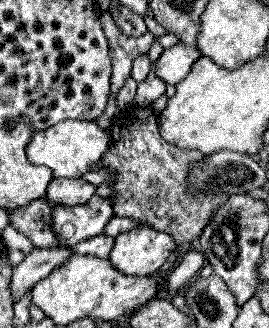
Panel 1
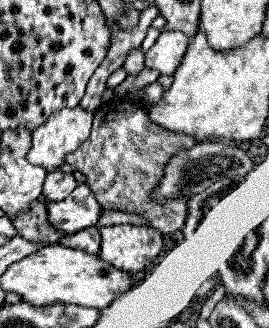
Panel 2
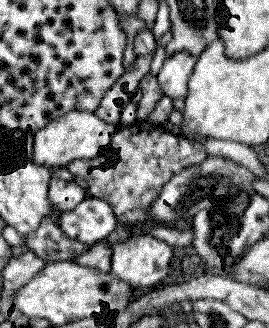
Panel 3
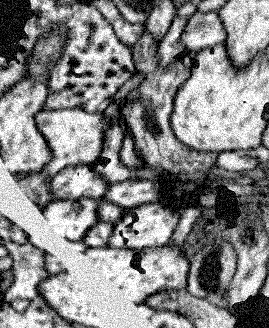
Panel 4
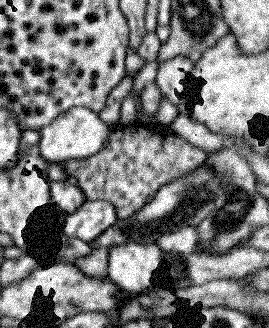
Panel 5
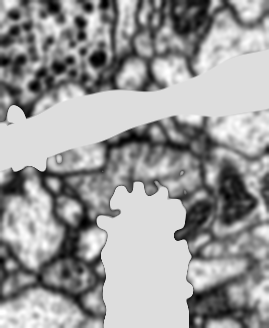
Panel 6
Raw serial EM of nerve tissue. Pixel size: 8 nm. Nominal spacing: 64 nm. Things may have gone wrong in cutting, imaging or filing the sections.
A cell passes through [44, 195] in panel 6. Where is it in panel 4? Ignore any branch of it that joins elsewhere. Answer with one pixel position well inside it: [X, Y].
[21, 147]

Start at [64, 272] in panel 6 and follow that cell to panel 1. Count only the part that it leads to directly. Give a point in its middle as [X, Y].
[37, 222]

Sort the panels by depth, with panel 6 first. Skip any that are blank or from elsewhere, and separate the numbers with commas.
6, 5, 3, 2, 1, 4

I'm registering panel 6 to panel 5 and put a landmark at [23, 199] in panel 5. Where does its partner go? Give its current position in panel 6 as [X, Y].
[27, 205]

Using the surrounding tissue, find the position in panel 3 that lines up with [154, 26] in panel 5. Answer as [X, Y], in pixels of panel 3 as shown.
[154, 32]

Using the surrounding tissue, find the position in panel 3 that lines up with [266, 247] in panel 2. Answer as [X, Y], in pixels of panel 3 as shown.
[248, 236]

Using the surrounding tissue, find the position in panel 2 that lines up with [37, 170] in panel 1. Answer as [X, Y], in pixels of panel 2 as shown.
[36, 167]

